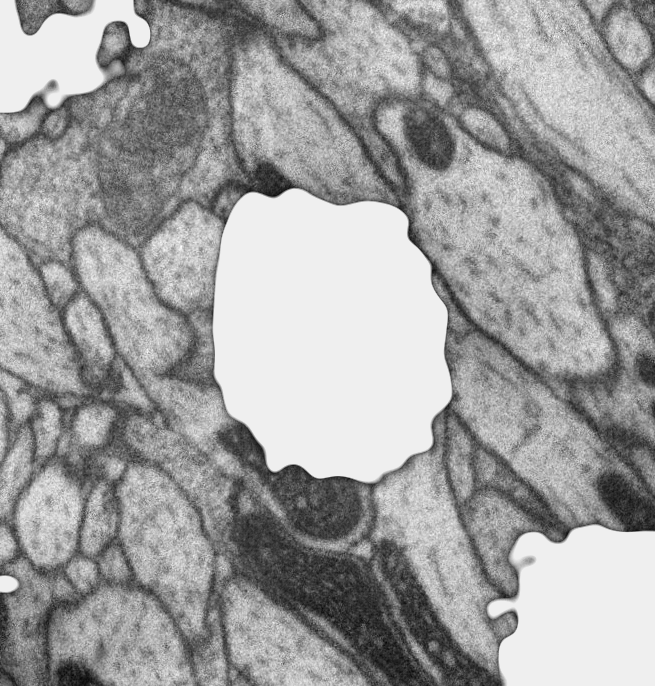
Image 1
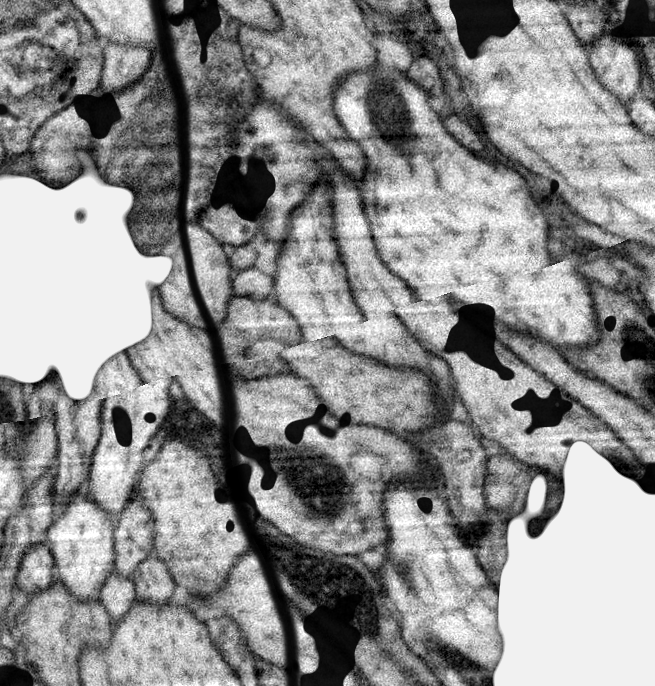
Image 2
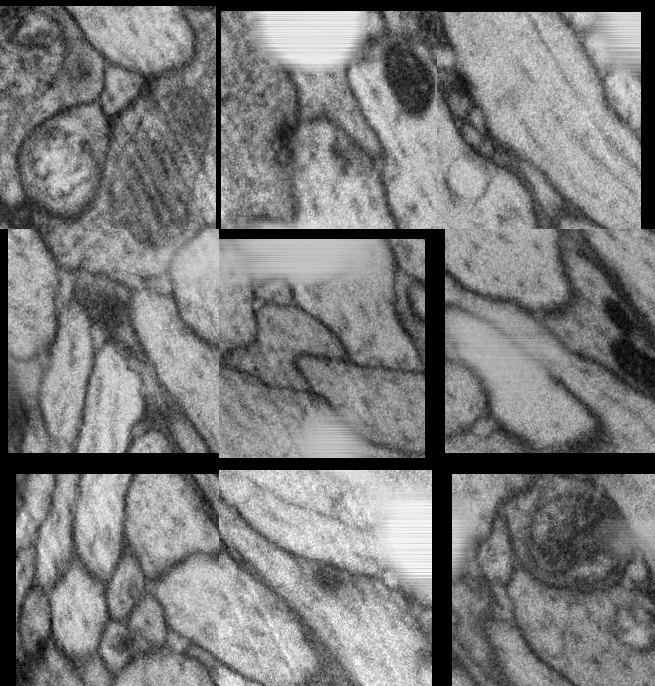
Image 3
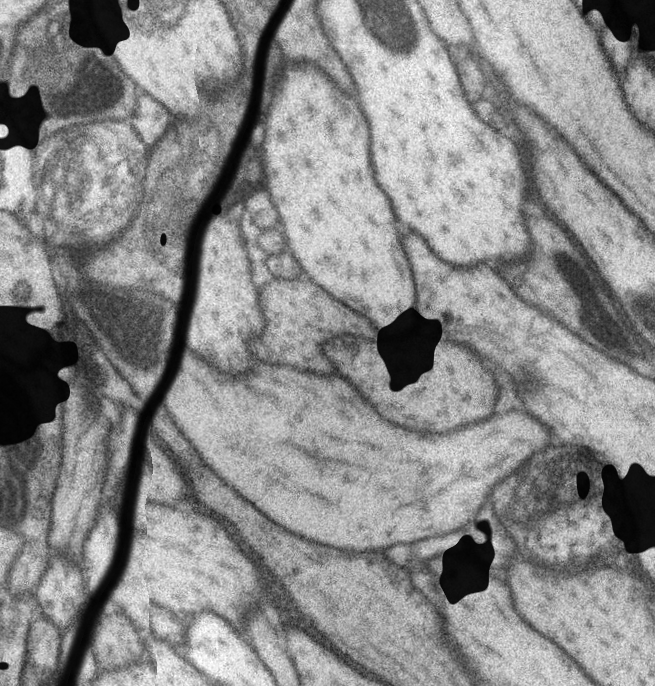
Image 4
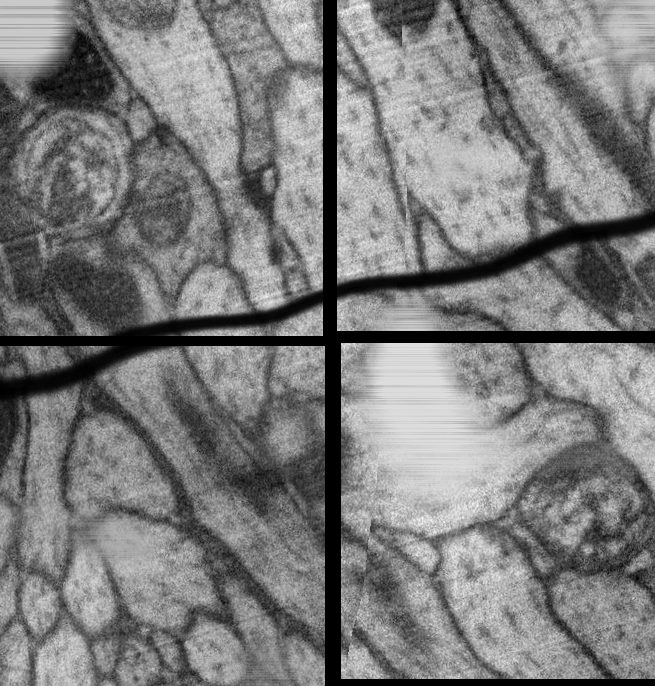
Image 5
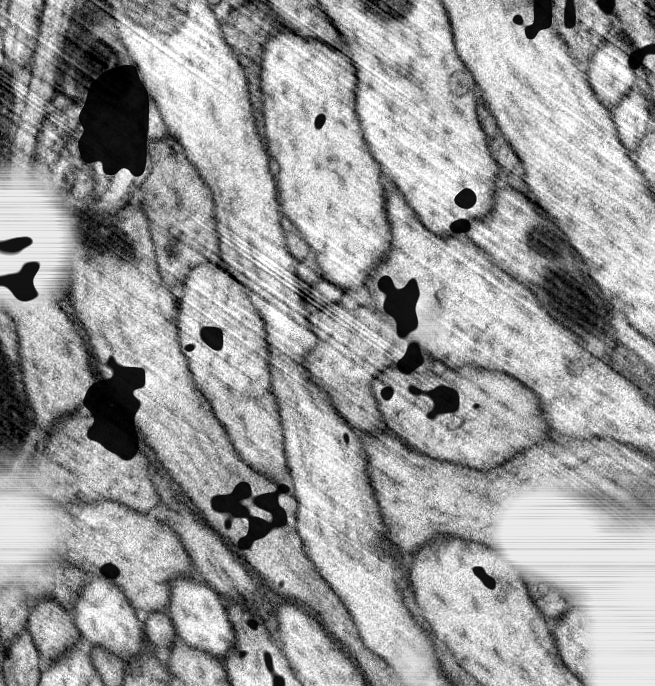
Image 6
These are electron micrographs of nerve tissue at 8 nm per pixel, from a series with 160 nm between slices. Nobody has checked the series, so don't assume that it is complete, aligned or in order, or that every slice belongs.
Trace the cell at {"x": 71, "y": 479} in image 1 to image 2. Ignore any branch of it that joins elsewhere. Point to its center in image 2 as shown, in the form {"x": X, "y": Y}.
{"x": 83, "y": 537}

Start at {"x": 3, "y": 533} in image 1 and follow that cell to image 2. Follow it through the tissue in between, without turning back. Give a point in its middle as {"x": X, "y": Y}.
{"x": 36, "y": 573}

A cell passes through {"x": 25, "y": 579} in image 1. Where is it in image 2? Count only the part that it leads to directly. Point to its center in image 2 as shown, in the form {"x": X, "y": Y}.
{"x": 54, "y": 628}

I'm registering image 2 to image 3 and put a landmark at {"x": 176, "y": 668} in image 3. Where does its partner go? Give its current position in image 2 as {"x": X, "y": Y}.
{"x": 187, "y": 646}

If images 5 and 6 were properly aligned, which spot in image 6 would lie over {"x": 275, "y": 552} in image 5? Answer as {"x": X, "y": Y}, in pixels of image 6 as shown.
{"x": 281, "y": 549}

